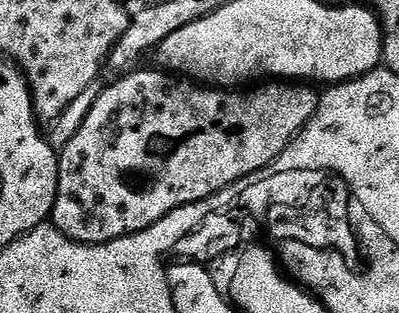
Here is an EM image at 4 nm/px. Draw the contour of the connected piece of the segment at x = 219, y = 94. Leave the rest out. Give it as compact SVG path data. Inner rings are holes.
M132 69L124 73L112 86L107 86L95 98L95 103L87 110L83 123L75 130L75 135L67 142L67 147L59 154L59 191L55 197L55 206L51 210L50 221L57 229L72 242L84 244L98 244L112 242L123 238L127 234L136 234L145 228L155 226L169 212L187 206L190 202L203 202L226 186L235 182L242 182L266 171L287 149L290 142L294 142L296 134L307 125L315 115L319 106L319 94L307 84L275 84L279 86L263 86L260 90L251 90L248 94L243 92L228 92L223 88L204 88L199 84L192 84L187 80L180 80L162 69L139 70Z

